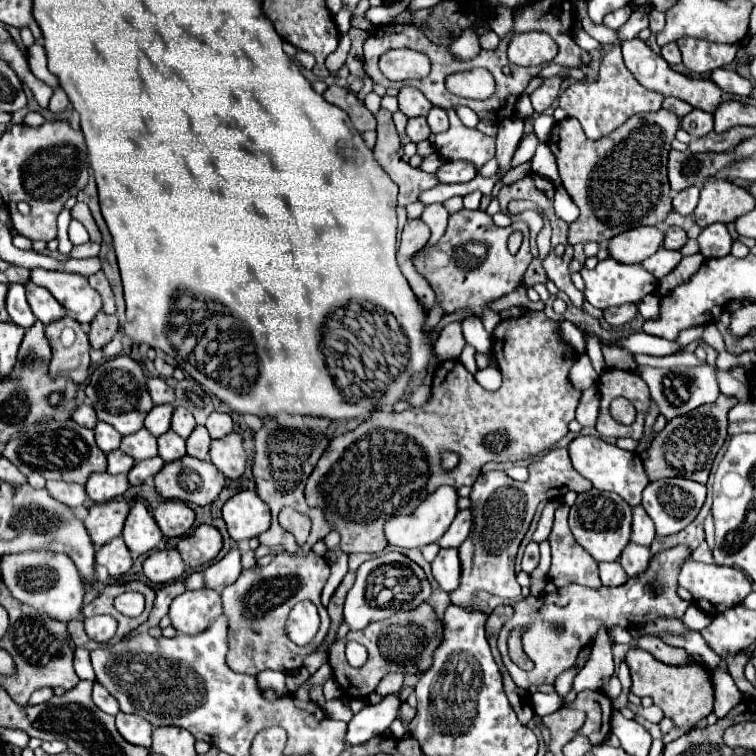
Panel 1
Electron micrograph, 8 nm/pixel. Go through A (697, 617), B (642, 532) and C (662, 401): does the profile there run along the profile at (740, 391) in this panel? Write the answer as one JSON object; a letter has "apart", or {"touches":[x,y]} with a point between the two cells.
{"A":"apart","B":"apart","C":{"touches":[717,381]}}

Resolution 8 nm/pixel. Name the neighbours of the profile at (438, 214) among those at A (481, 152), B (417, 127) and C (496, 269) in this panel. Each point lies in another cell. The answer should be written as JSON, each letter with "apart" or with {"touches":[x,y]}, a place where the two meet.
{"A":"apart","B":"apart","C":{"touches":[441,235]}}

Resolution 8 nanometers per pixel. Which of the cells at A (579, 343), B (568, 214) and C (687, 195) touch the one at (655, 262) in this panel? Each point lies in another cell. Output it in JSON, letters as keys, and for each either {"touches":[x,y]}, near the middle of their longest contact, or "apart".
{"A":"apart","B":"apart","C":"apart"}

